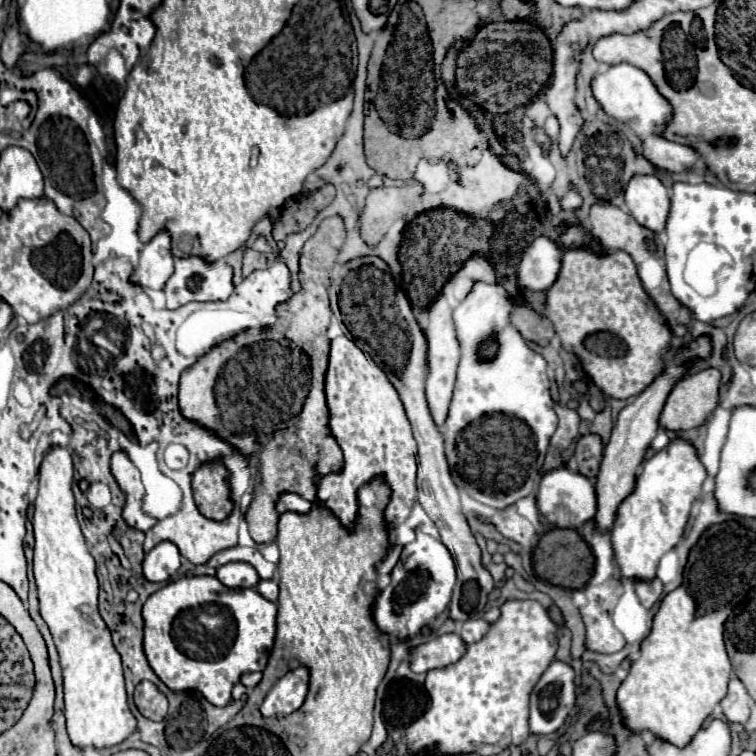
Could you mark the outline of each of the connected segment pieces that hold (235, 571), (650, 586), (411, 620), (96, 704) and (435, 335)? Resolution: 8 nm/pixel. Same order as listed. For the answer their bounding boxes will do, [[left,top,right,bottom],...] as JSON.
[[215,562,259,588],[633,578,663,608],[373,532,455,638],[33,446,137,748],[417,294,461,424]]

